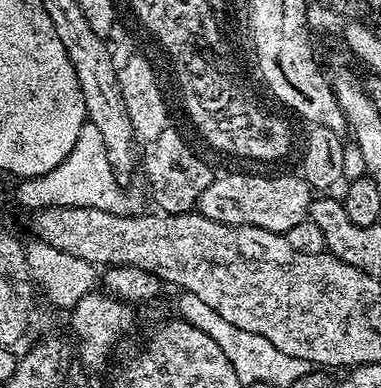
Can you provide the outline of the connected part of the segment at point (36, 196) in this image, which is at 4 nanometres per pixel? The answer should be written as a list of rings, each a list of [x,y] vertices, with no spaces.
[[[87,120],[78,132],[74,149],[62,163],[44,175],[25,177],[17,184],[19,186],[16,190],[16,200],[22,207],[30,210],[29,212],[70,206],[100,209],[119,216],[139,215],[143,211],[141,200],[121,185],[121,179],[113,170],[98,126]]]

